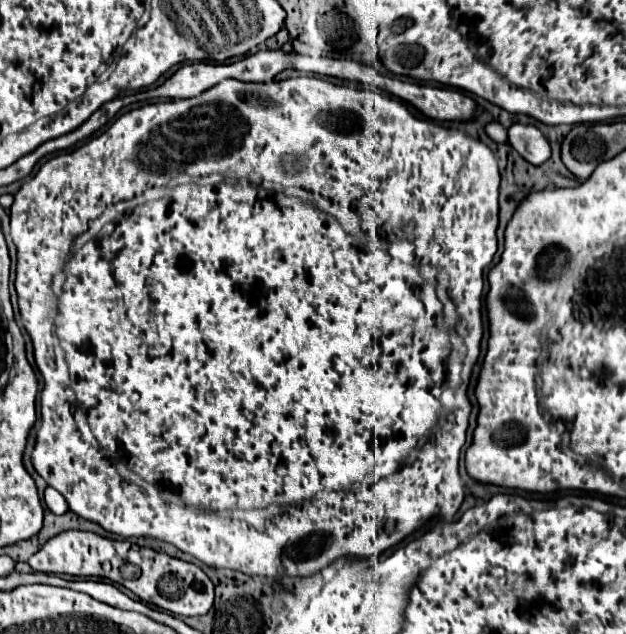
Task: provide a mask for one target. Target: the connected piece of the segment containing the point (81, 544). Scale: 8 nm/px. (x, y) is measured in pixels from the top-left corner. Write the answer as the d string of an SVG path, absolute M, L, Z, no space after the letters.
M64 531L52 537L38 553L30 557L28 565L40 573L110 579L134 591L134 595L138 595L142 601L180 617L206 615L214 603L214 585L194 563L172 559L166 553L158 553L136 543L104 539L88 531Z

